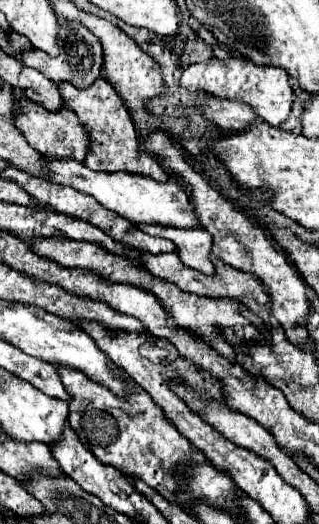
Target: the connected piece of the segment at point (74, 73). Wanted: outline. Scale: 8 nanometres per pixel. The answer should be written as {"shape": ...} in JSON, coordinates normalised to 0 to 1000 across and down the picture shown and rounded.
{"shape":[[[185,36],[185,48],[191,48],[191,59],[185,59],[185,71],[197,78],[197,97],[179,105],[179,109],[160,109],[135,97],[91,97],[78,105],[66,105],[66,116],[85,124],[85,128],[103,128],[116,135],[129,135],[135,143],[147,143],[166,158],[223,158],[235,162],[241,170],[266,170],[279,166],[285,158],[298,158],[298,151],[310,151],[323,143],[317,135],[317,124],[323,124],[323,105],[317,105],[317,90],[298,86],[298,82],[273,82],[260,74],[304,74],[273,52],[260,52],[254,44],[216,44],[204,36]]]}

